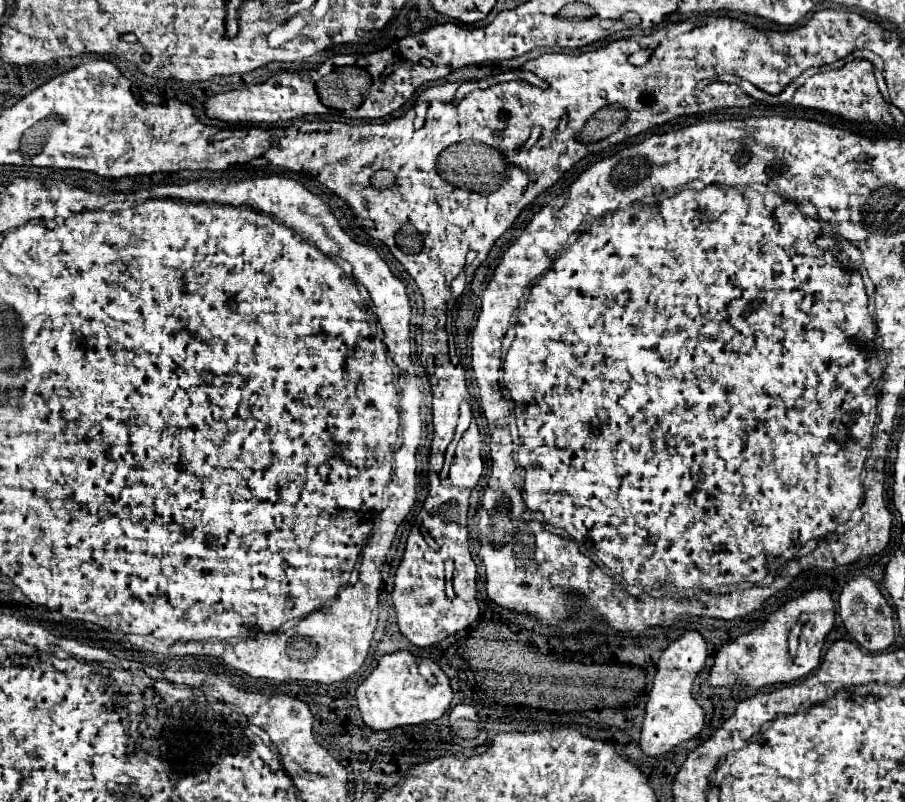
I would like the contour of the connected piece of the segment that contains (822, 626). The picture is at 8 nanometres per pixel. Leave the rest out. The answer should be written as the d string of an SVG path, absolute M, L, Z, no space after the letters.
M821 587L807 591L801 599L785 603L761 627L749 635L737 637L733 643L719 649L715 663L709 669L709 687L731 687L739 681L751 689L761 689L775 683L789 683L807 677L821 663L825 637L835 623L833 609L831 593Z

